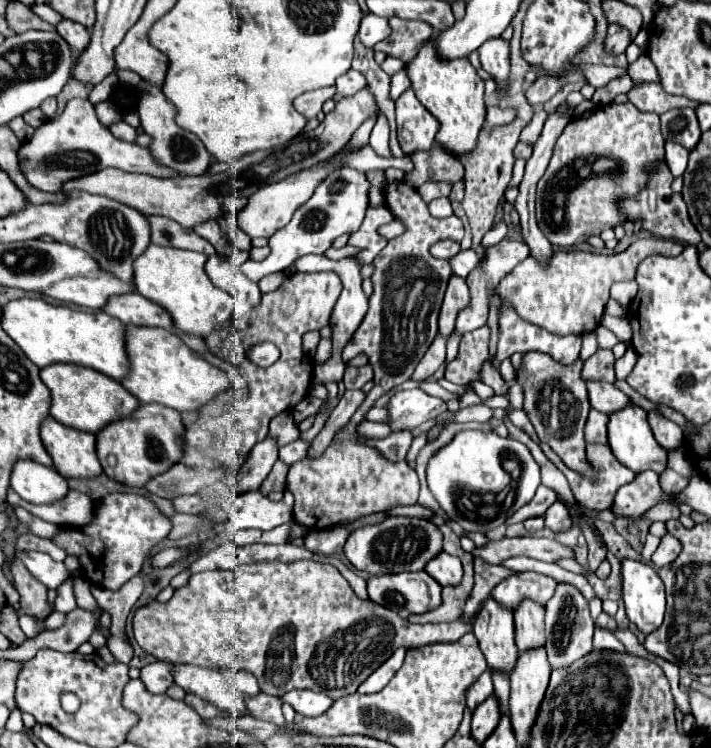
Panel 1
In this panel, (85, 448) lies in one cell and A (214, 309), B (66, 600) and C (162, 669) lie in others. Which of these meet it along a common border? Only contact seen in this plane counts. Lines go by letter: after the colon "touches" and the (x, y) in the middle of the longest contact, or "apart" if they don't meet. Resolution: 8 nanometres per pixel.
A: apart
B: apart
C: apart

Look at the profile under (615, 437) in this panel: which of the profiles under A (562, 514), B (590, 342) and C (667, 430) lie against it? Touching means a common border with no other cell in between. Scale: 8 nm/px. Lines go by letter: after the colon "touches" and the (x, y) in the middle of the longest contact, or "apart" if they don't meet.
A: apart
B: apart
C: touches (654, 436)

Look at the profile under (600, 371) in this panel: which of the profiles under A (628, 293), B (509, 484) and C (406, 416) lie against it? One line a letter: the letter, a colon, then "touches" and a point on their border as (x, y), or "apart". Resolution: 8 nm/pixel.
A: apart
B: apart
C: apart

